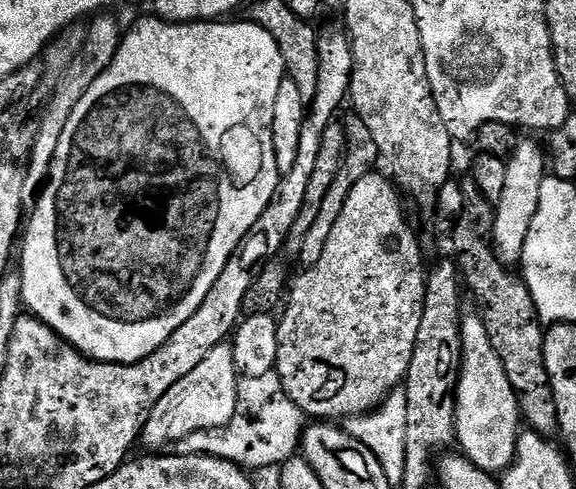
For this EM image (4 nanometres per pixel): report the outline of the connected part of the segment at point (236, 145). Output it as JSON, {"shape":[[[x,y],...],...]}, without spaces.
{"shape":[[[158,17],[150,18],[141,20],[128,35],[126,32],[122,36],[117,53],[105,73],[101,73],[101,77],[89,85],[85,97],[77,101],[77,109],[73,109],[73,117],[69,117],[65,133],[61,133],[57,153],[51,158],[47,188],[35,212],[32,215],[30,212],[21,239],[23,307],[53,328],[66,343],[71,343],[88,359],[96,359],[98,363],[141,361],[165,345],[165,341],[169,341],[169,337],[173,337],[173,333],[181,329],[197,309],[201,309],[201,301],[205,301],[209,289],[213,289],[213,281],[221,277],[221,269],[225,269],[245,233],[249,233],[257,217],[261,217],[270,205],[281,178],[273,149],[273,104],[277,101],[277,89],[281,89],[281,81],[285,78],[277,41],[250,21],[169,23]]]}

